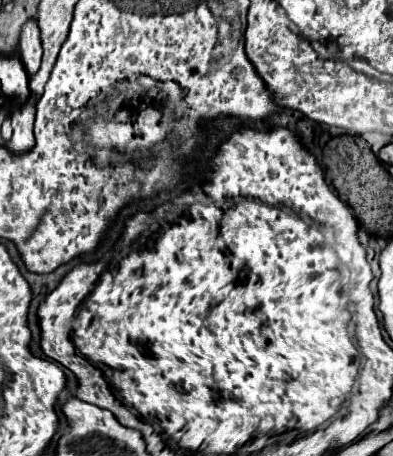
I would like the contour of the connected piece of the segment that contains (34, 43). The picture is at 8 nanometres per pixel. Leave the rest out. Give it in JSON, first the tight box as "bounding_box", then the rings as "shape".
{"bounding_box":[20,19,42,77],"shape":[[[30,19],[24,25],[22,37],[20,37],[20,61],[24,65],[24,71],[30,77],[38,73],[40,59],[42,59],[42,43],[38,35],[38,25],[36,25],[36,19]]]}

